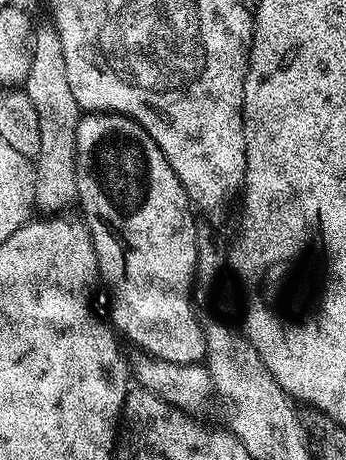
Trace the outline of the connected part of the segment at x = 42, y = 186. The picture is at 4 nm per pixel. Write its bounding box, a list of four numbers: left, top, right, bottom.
[22,24,82,215]

